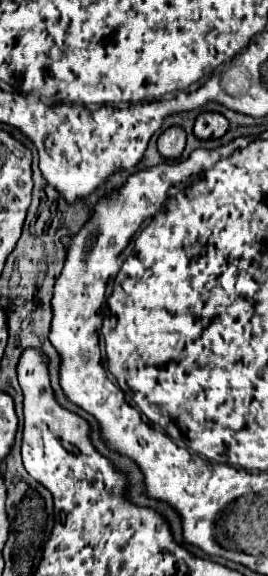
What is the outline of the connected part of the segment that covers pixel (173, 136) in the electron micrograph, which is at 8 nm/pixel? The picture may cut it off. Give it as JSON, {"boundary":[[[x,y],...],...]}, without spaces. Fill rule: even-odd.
{"boundary":[[[171,126],[171,128],[163,130],[157,144],[159,144],[159,152],[165,158],[177,158],[177,156],[181,156],[181,152],[185,148],[185,130],[179,126]]]}

